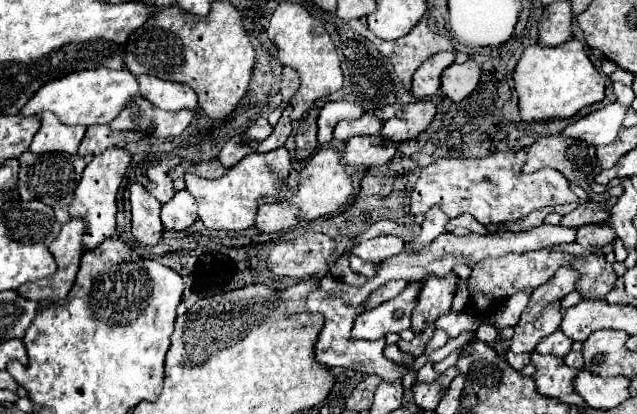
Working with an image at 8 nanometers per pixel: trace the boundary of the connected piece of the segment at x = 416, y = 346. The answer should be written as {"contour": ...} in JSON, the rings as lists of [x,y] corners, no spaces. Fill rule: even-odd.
{"contour":[[[429,326],[427,330],[423,330],[423,332],[419,332],[419,334],[415,334],[415,338],[411,340],[411,342],[407,342],[407,340],[399,340],[397,342],[397,346],[403,350],[403,352],[407,352],[407,354],[411,354],[411,356],[421,356],[423,354],[423,350],[425,350],[425,344],[433,338],[433,330],[435,330],[435,326]]]}

